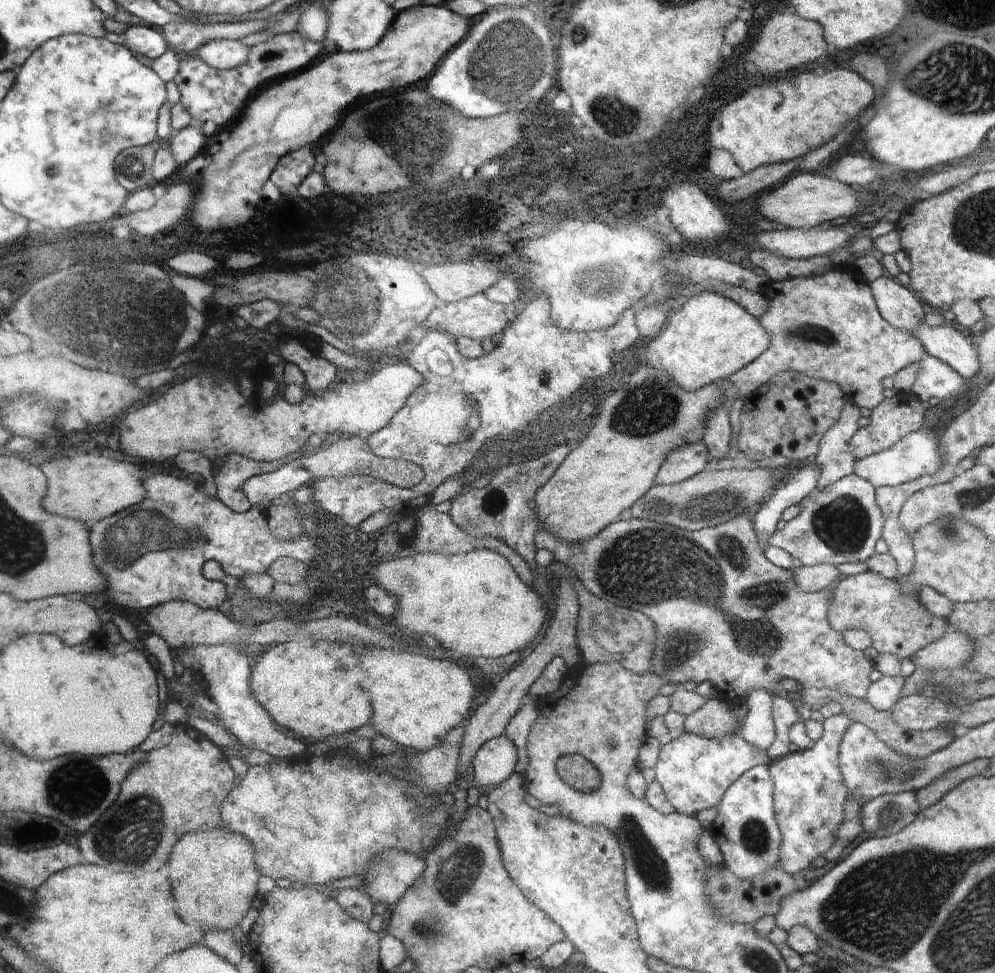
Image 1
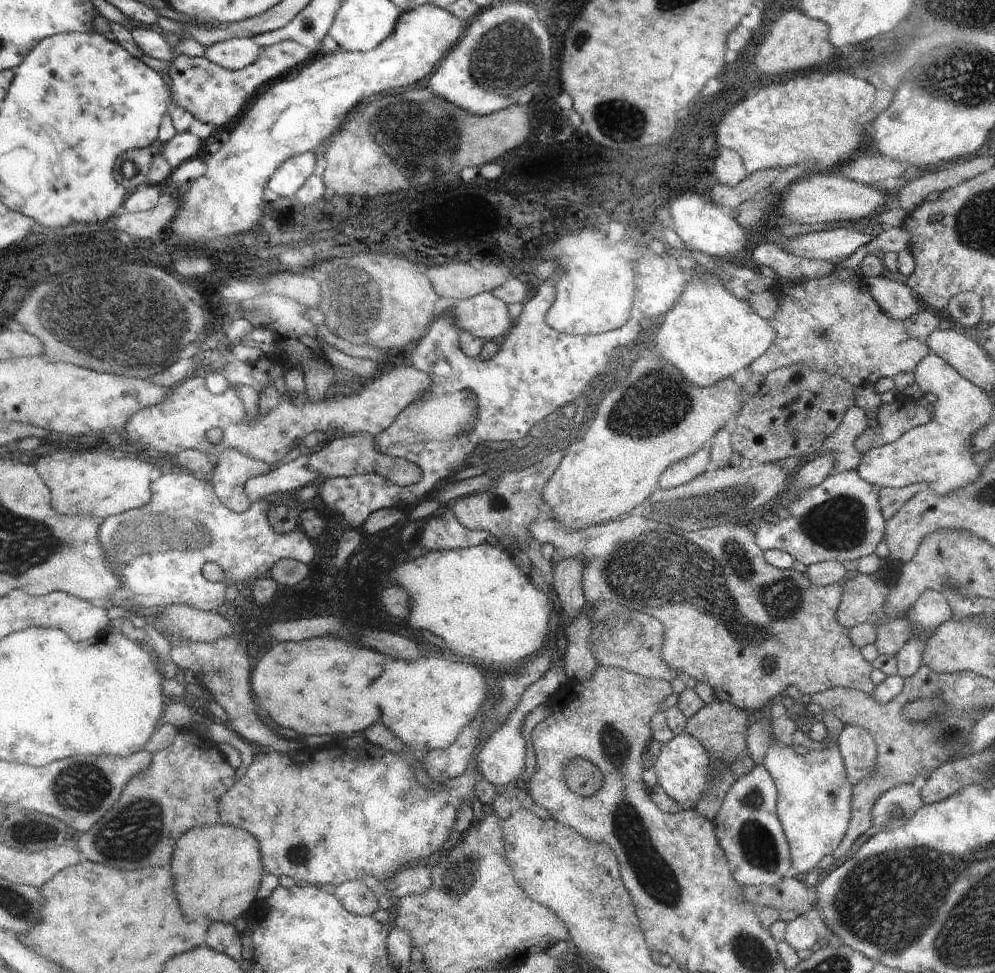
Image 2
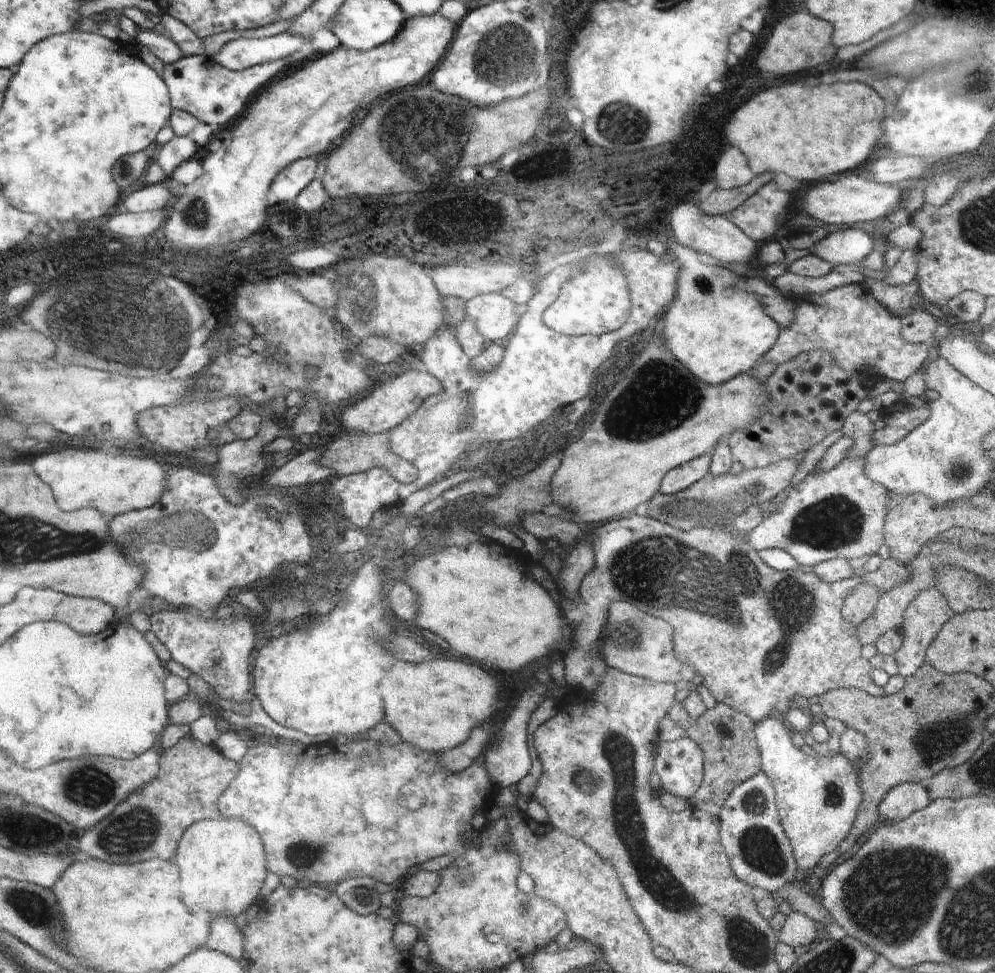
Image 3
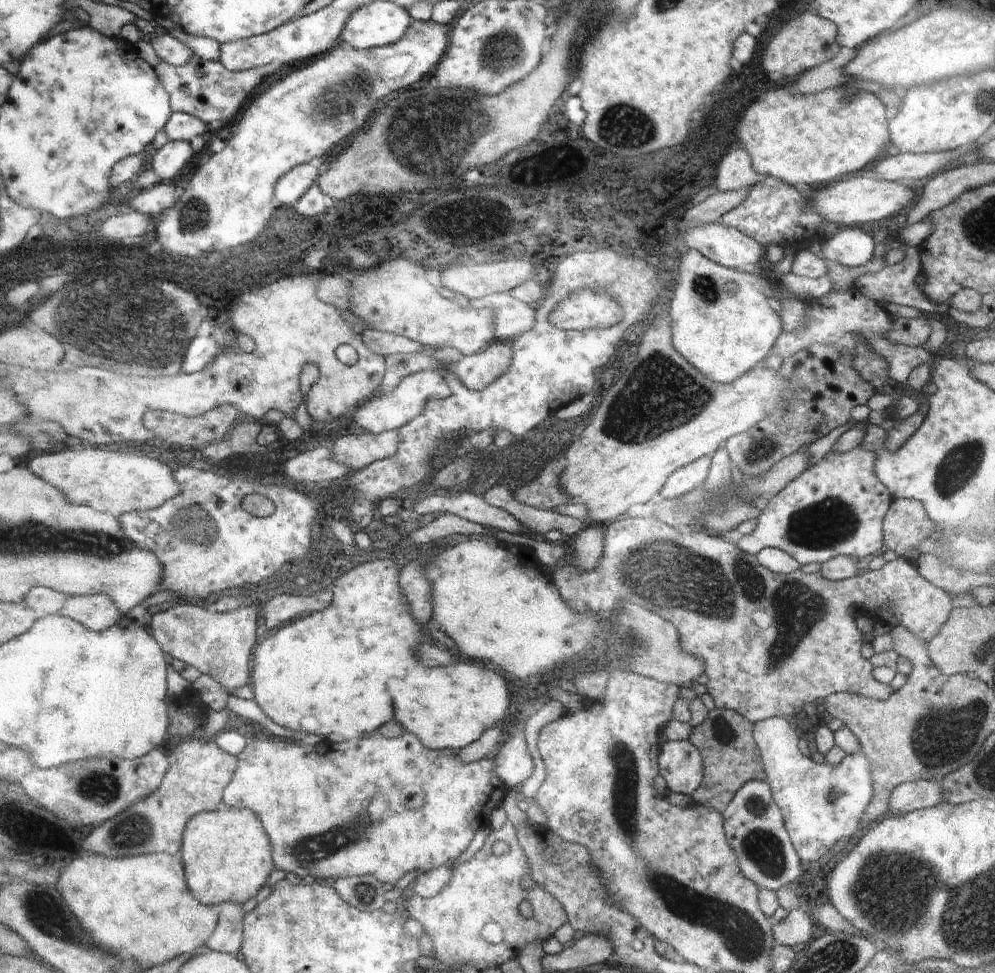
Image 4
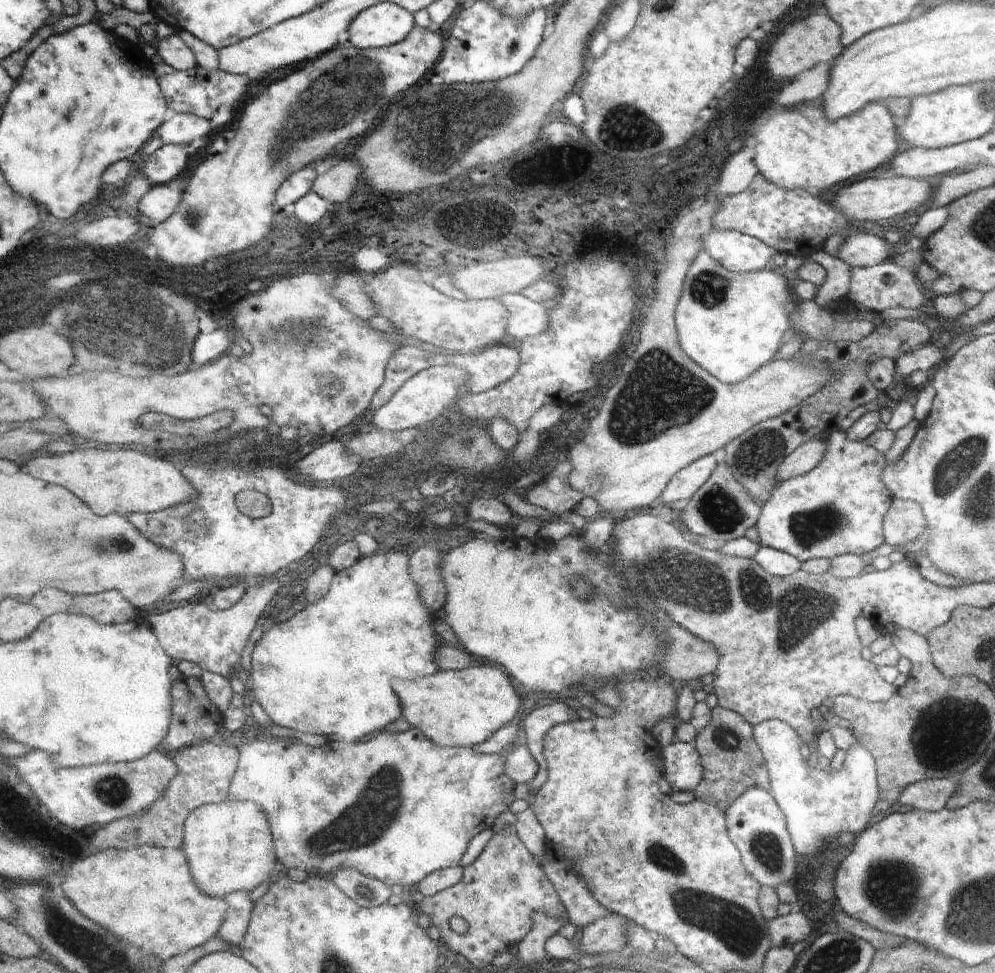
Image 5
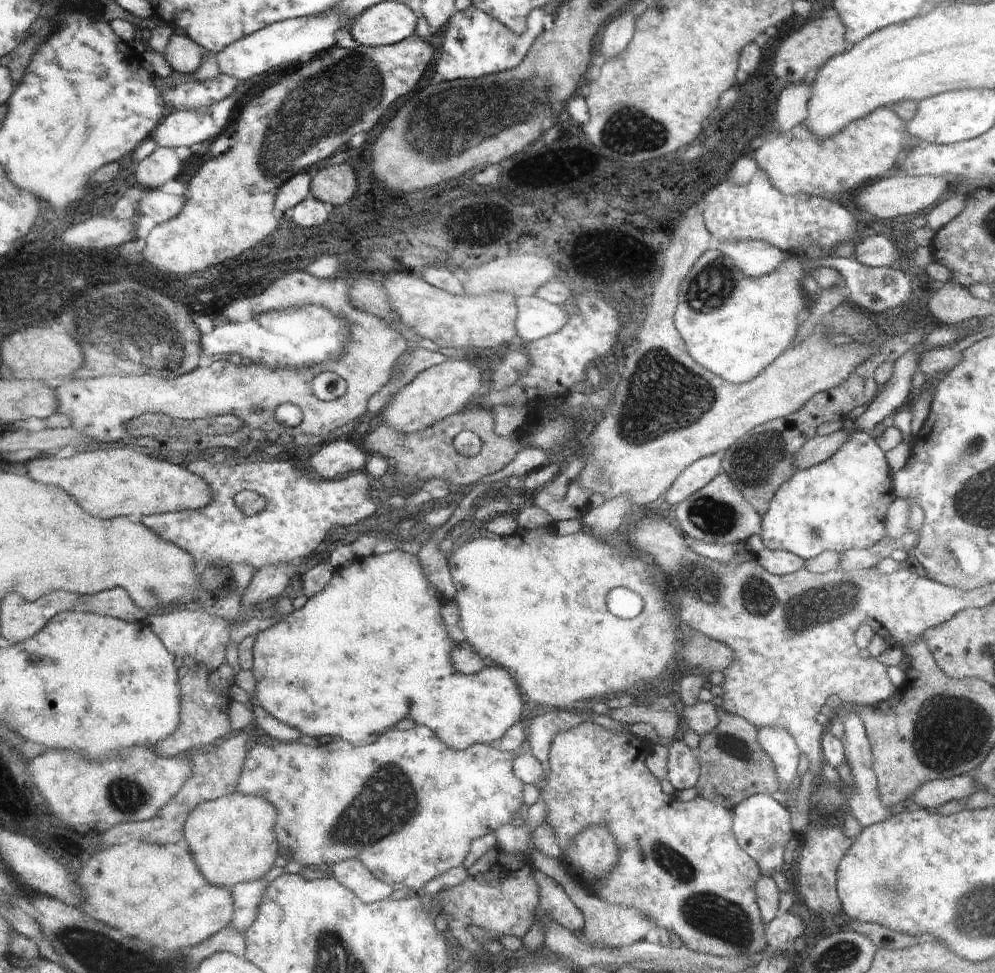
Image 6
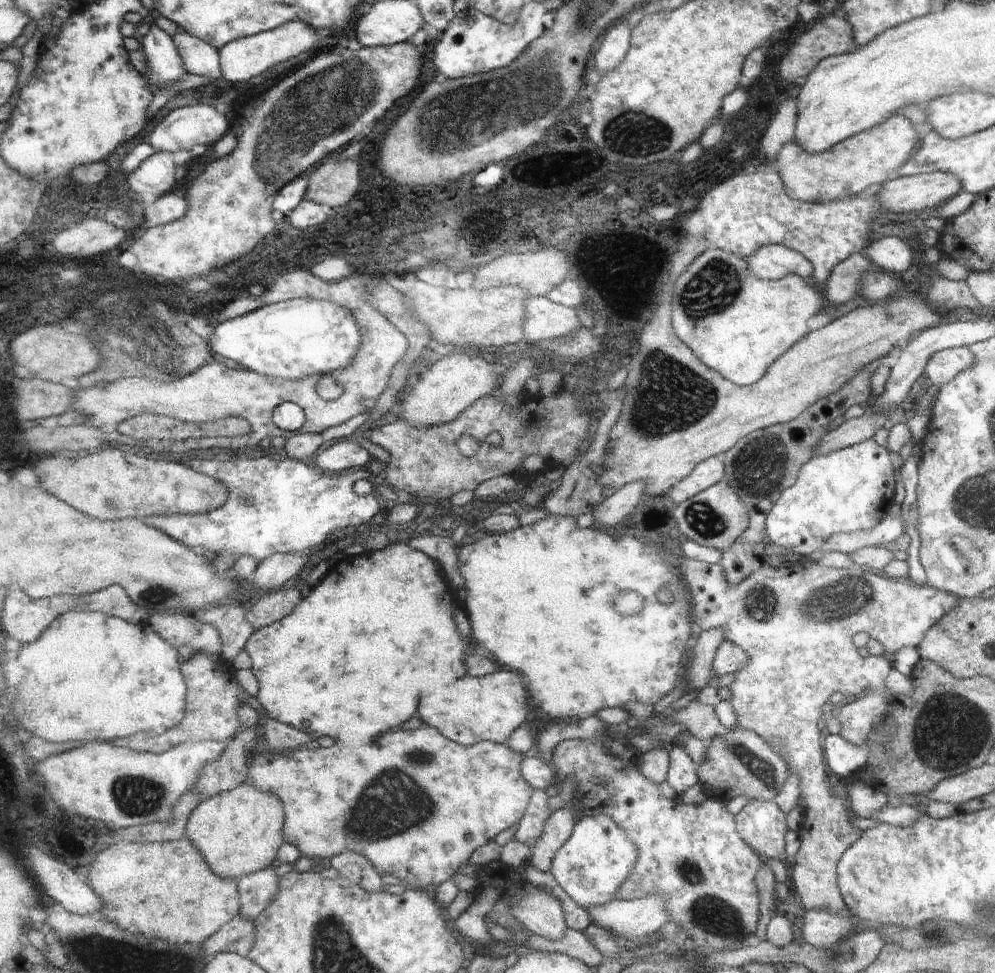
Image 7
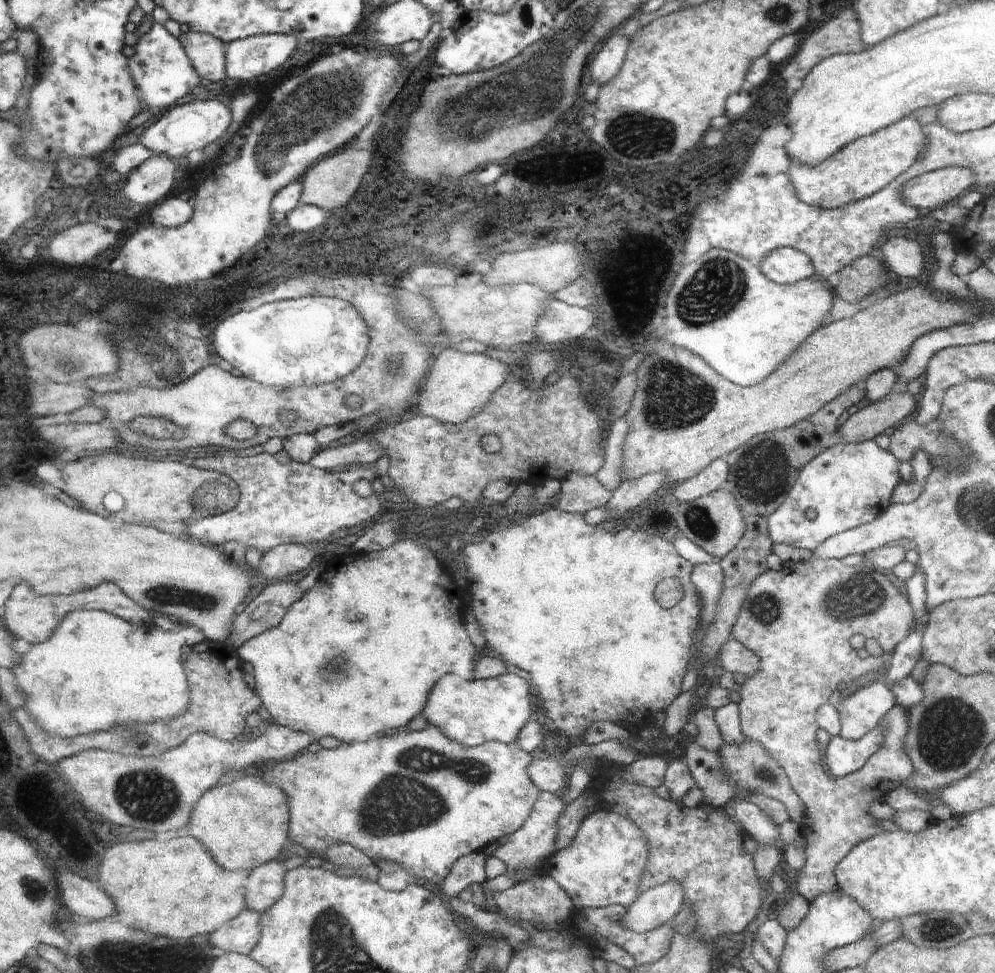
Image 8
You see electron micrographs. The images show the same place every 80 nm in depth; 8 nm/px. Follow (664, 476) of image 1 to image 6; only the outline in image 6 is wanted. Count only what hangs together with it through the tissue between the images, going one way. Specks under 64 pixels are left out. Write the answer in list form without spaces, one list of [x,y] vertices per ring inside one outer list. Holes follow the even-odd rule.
[[[708,456],[702,458],[702,462],[690,465],[690,470],[678,478],[678,482],[673,482],[674,488],[670,488],[666,494],[668,504],[680,504],[685,498],[692,496],[697,490],[704,488],[710,481],[720,474],[720,458],[718,456]]]

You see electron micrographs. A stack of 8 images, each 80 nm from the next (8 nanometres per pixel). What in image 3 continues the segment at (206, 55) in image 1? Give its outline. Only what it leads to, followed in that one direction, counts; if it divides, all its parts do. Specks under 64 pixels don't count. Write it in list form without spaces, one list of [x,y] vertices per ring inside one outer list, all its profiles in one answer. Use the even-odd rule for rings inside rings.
[[[286,32],[263,39],[240,37],[230,40],[210,58],[228,70],[243,71],[294,54],[310,55],[310,49],[310,40]]]

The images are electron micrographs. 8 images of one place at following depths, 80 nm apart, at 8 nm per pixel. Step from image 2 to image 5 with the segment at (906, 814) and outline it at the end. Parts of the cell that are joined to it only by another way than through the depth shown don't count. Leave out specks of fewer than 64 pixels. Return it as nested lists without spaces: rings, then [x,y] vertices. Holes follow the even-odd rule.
[[[956,776],[924,779],[908,786],[898,801],[913,809],[936,812],[945,808],[948,798],[958,790],[958,786],[960,782],[956,780]]]

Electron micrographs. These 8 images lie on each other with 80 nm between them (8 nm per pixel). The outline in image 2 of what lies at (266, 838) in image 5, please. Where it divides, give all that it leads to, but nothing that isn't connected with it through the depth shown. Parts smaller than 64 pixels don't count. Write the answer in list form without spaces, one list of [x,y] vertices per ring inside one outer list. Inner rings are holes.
[[[200,826],[190,830],[178,850],[174,850],[174,878],[178,878],[178,898],[182,898],[182,910],[194,918],[202,914],[208,920],[234,923],[256,898],[258,884],[262,880],[260,843],[253,834],[232,826]]]

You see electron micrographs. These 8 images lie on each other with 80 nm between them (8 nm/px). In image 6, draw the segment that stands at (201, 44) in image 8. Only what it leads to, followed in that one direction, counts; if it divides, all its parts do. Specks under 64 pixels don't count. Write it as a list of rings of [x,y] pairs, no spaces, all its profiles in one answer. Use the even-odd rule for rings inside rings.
[[[172,34],[163,56],[174,72],[192,74],[202,64],[202,51],[200,50],[200,45],[190,37]]]

